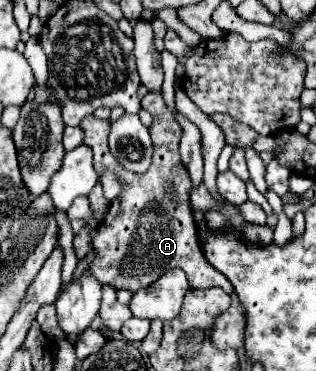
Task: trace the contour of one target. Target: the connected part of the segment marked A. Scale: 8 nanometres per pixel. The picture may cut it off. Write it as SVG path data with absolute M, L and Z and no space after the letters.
M160 91L148 93L142 99L142 105L154 117L154 123L150 127L150 135L154 141L154 157L146 173L130 173L112 157L108 149L110 121L102 121L102 119L96 119L94 115L88 115L80 123L80 129L84 131L84 145L88 145L94 153L94 169L98 173L102 173L104 169L112 169L122 177L126 185L124 193L110 203L110 211L106 219L94 231L96 257L90 263L88 271L102 285L112 285L114 289L128 289L132 293L152 285L162 273L174 267L180 267L188 275L190 287L194 289L222 287L226 293L230 293L232 305L224 315L216 319L212 343L216 343L220 349L228 349L228 347L238 349L244 345L244 309L238 303L238 297L234 295L230 281L222 273L218 273L212 265L208 265L202 253L196 223L192 213L188 211L190 177L178 153L182 129L174 117L174 111L166 107Z

